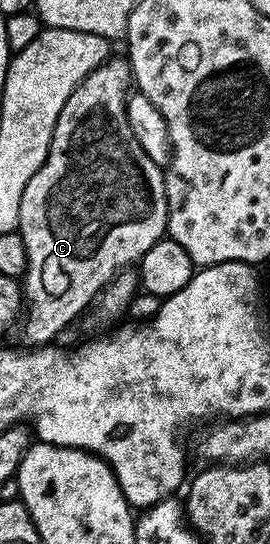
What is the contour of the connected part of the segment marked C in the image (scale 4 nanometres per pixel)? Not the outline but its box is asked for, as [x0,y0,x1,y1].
[18,55,167,347]

